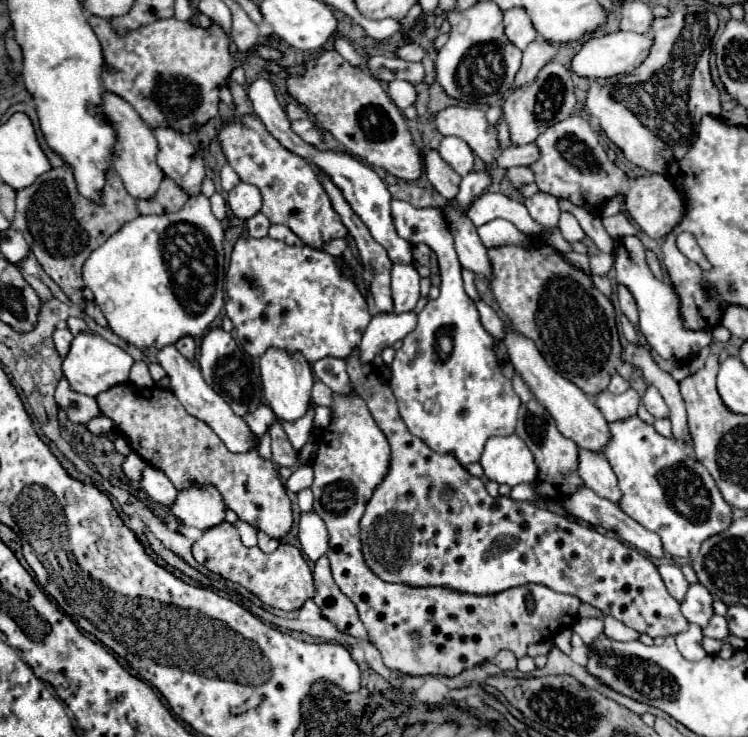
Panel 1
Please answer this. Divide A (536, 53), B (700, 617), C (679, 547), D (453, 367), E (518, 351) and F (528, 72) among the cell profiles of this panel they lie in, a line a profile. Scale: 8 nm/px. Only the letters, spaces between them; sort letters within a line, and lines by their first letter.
A F
B
C
D
E

